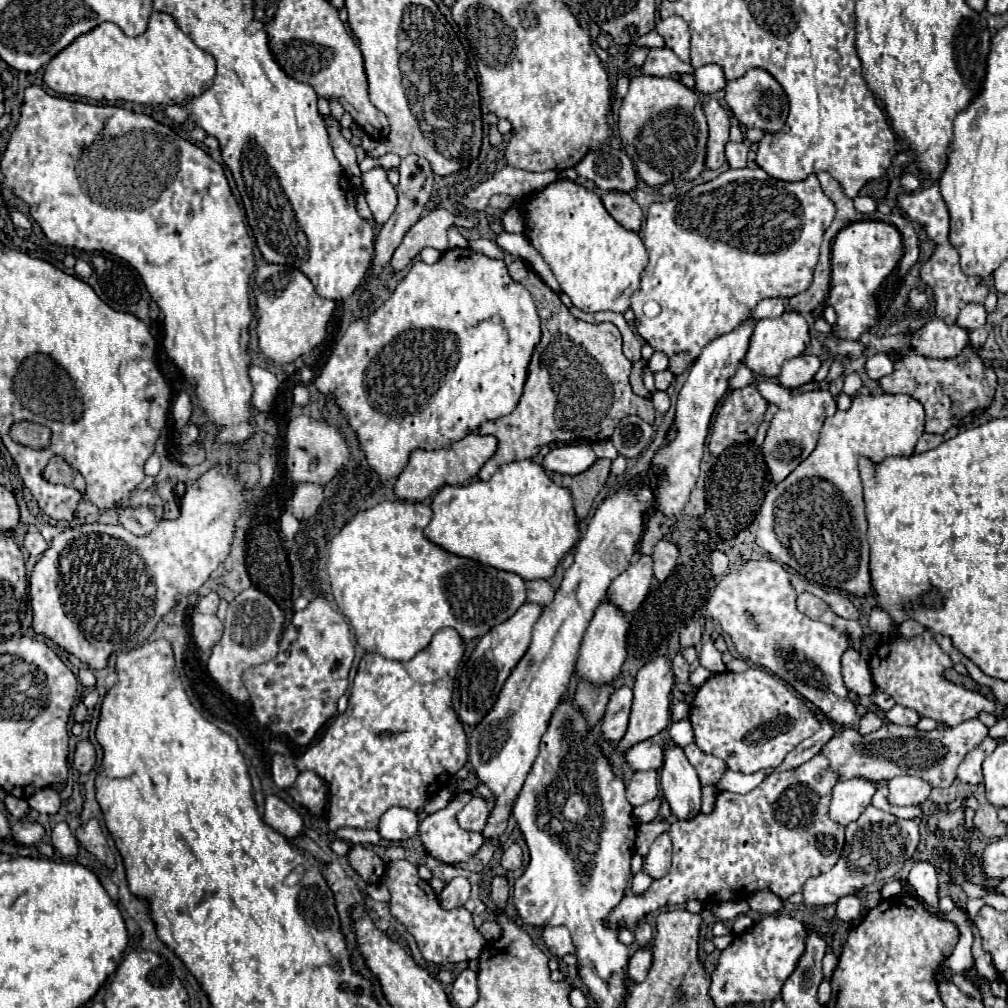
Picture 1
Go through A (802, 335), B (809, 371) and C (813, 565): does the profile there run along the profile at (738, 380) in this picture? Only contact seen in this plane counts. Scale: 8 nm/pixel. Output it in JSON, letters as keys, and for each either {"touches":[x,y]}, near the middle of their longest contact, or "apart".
{"A":{"touches":[747,368]},"B":{"touches":[783,385]},"C":{"touches":[809,453]}}

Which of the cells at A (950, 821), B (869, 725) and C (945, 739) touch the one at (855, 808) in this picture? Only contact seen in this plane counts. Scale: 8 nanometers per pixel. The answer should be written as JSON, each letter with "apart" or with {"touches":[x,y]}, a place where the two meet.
{"A":"apart","B":"apart","C":{"touches":[861,778]}}

